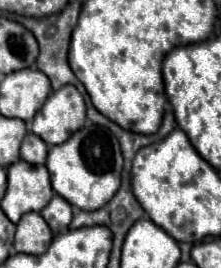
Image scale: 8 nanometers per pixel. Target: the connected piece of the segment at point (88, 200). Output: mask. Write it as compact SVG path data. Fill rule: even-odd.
M87 125L73 133L65 145L53 145L45 165L51 173L51 185L57 195L83 211L95 211L101 209L117 193L121 183L123 157L119 141L109 129Z

